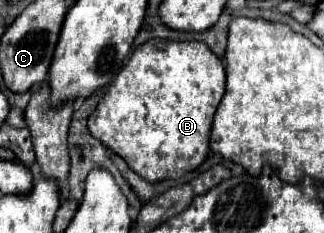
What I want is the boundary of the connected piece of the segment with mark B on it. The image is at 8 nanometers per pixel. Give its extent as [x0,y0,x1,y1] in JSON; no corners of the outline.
[88,39,224,183]

